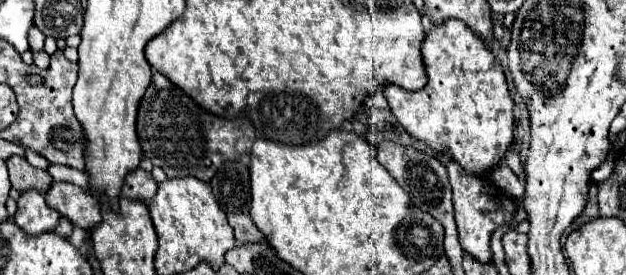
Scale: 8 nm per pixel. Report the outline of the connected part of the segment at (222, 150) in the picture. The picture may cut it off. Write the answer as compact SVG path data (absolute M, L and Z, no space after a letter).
M153 70L153 82L139 106L137 134L145 156L153 166L159 166L167 178L195 176L203 182L209 182L227 160L249 166L251 144L255 140L255 130L245 116L223 120L205 112L157 70Z

